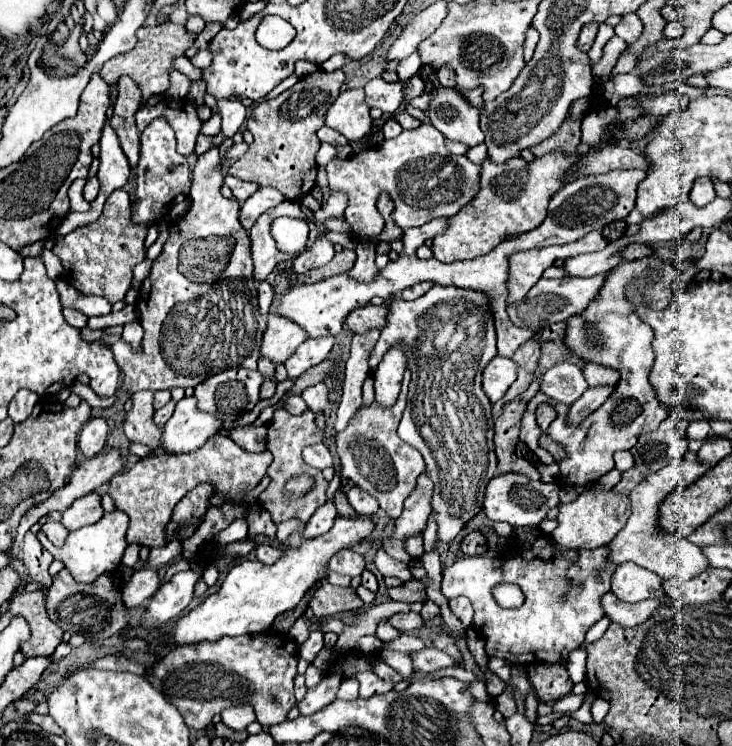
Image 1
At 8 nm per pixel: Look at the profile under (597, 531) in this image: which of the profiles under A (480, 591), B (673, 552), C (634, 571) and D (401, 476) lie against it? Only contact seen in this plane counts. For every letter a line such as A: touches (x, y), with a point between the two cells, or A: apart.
A: touches (554, 541)
B: touches (625, 522)
C: apart
D: apart

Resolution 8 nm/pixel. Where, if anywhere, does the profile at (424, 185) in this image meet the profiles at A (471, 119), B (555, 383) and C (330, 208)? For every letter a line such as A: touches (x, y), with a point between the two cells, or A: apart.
A: touches (438, 130)
B: apart
C: touches (347, 198)

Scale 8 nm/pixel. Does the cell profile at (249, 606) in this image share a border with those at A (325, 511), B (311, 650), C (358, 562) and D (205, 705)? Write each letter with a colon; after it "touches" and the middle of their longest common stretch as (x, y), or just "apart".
A: touches (325, 532)
B: apart
C: touches (336, 553)
D: touches (223, 636)

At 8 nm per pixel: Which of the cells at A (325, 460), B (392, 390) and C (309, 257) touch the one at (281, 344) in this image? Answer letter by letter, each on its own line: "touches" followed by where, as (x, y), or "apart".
A: apart
B: apart
C: apart

